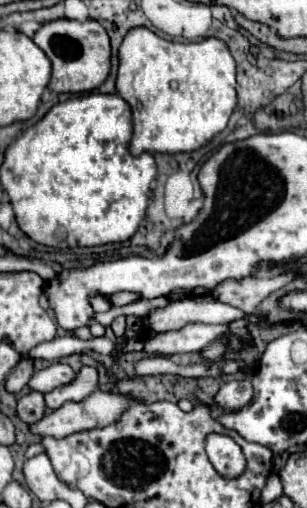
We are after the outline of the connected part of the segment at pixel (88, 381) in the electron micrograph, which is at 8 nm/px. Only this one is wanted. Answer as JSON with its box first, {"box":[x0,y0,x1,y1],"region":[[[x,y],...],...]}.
{"box":[44,366,98,410],"region":[[[82,366],[76,372],[76,378],[72,382],[44,394],[46,406],[56,410],[64,402],[80,402],[86,396],[90,396],[96,388],[98,388],[98,368],[96,366]]]}

